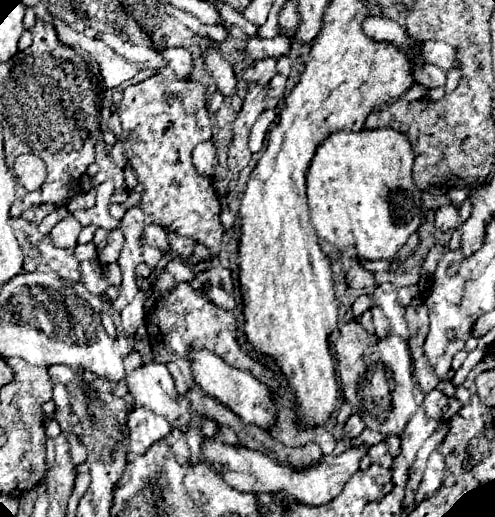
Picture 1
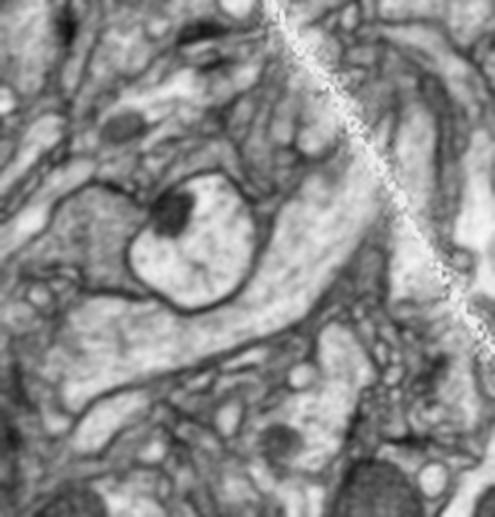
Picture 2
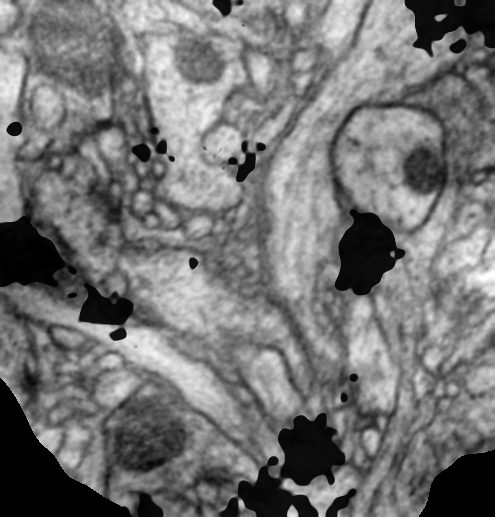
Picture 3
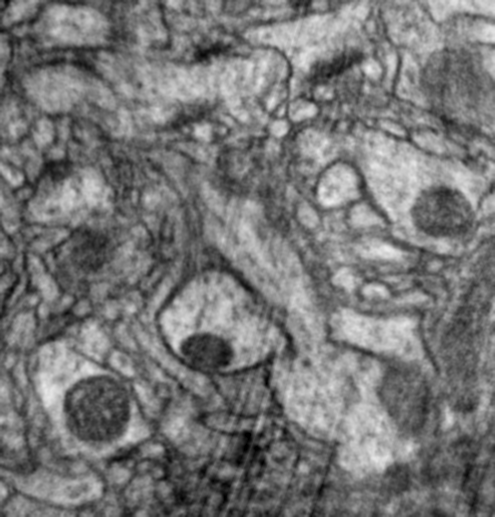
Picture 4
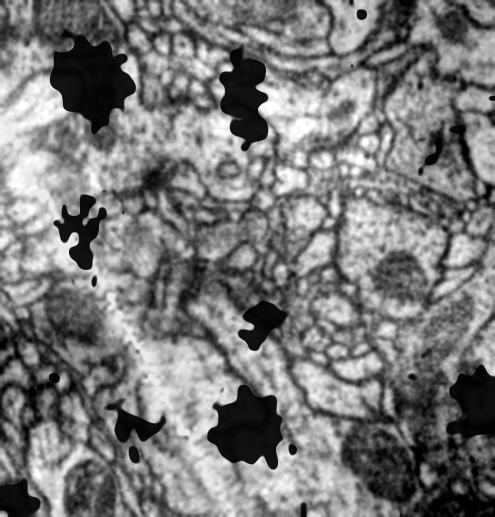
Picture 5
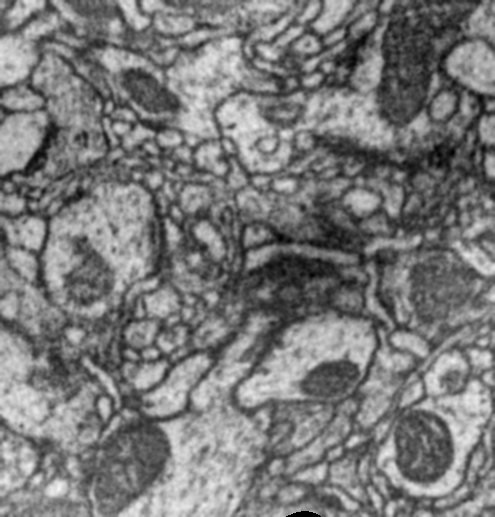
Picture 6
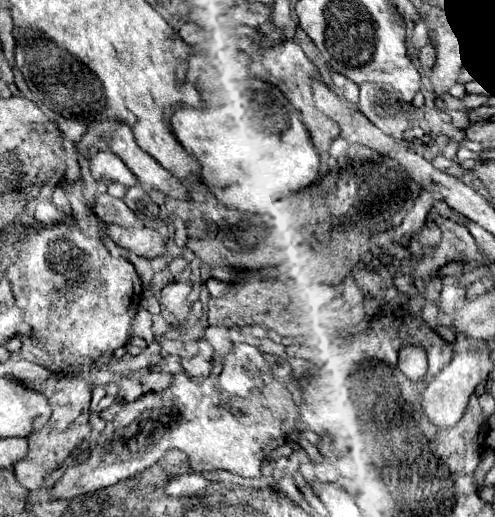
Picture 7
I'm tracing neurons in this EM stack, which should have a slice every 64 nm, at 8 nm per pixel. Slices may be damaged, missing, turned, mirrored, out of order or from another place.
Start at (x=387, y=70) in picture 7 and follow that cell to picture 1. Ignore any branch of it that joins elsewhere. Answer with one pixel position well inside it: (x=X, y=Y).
(x=457, y=301)

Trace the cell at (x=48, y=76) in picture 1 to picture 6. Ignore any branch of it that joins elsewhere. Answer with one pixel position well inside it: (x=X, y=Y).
(x=76, y=106)

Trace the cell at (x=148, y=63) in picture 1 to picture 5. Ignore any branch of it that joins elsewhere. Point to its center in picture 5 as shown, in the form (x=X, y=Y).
(x=483, y=217)

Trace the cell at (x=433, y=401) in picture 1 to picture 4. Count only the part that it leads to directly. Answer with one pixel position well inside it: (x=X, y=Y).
(x=55, y=238)

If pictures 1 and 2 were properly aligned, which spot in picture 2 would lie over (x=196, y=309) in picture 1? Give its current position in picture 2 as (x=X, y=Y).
(x=402, y=270)

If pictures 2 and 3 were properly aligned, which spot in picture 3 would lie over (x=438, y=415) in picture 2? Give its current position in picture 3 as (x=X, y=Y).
(x=78, y=181)

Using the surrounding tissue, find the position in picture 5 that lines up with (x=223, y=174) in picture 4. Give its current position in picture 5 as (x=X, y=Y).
(x=196, y=253)

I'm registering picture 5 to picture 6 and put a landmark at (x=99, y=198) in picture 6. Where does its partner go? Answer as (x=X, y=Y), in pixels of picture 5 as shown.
(x=400, y=212)

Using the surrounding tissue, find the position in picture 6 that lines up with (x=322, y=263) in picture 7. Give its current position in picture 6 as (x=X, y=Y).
(x=369, y=236)

